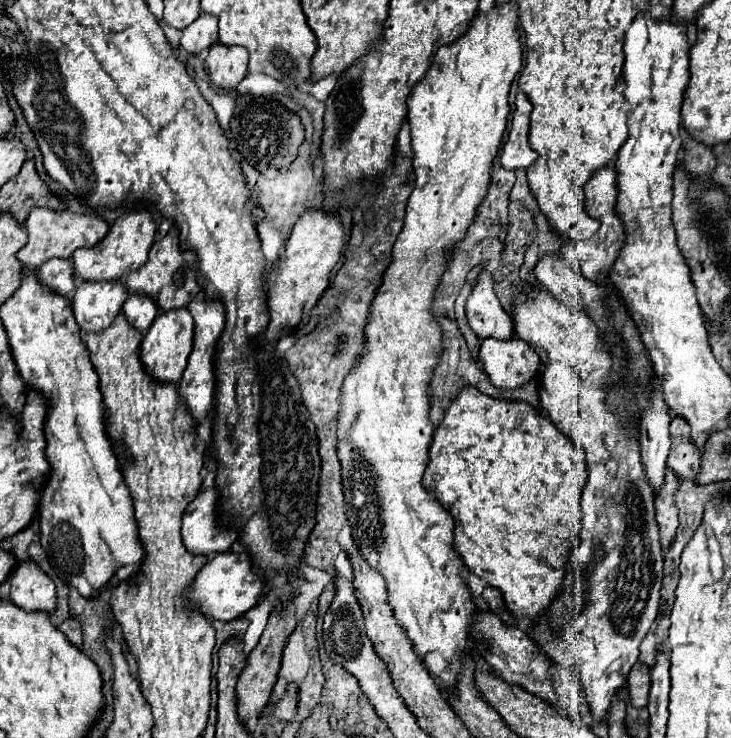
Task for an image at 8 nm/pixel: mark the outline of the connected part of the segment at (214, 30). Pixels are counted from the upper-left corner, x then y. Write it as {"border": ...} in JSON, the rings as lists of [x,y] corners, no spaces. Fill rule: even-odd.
{"border":[[[202,13],[194,23],[190,23],[186,29],[182,29],[180,45],[188,53],[202,53],[214,41],[218,41],[218,21],[214,15]]]}

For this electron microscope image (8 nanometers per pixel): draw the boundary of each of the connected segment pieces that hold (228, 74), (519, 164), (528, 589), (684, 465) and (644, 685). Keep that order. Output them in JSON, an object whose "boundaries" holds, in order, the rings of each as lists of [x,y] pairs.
{"boundaries":[[[[214,43],[206,55],[206,71],[210,81],[224,89],[236,89],[236,85],[246,75],[248,51],[244,47],[228,47],[224,43]]],[[[518,91],[516,111],[512,115],[512,127],[508,133],[508,143],[504,143],[502,155],[500,155],[500,165],[504,169],[512,169],[512,171],[526,169],[538,157],[538,153],[534,149],[530,149],[530,145],[528,145],[530,111],[532,111],[532,105],[530,105],[528,97],[522,91]]],[[[466,387],[464,391],[458,393],[458,397],[452,401],[450,409],[444,415],[442,425],[434,431],[434,439],[430,445],[430,463],[428,463],[428,469],[424,473],[426,489],[436,495],[436,499],[442,503],[442,507],[454,519],[454,549],[462,557],[464,565],[474,575],[484,579],[488,585],[502,591],[504,603],[516,619],[528,617],[532,621],[532,625],[536,625],[538,615],[544,609],[548,609],[548,605],[560,595],[562,581],[566,575],[566,563],[568,563],[574,547],[580,543],[580,519],[582,519],[580,499],[582,499],[586,481],[588,481],[588,467],[586,467],[584,453],[576,445],[572,445],[572,441],[562,431],[558,431],[556,425],[546,415],[538,413],[528,403],[508,403],[508,401],[488,399],[486,395],[480,395],[480,391],[474,391],[474,387]]],[[[674,417],[670,423],[670,435],[672,435],[672,447],[666,461],[668,467],[672,467],[678,477],[694,481],[694,477],[700,471],[700,451],[692,443],[688,423],[680,417]]],[[[636,661],[628,675],[628,693],[630,703],[638,709],[648,705],[648,691],[650,691],[650,667],[642,661]]]]}

